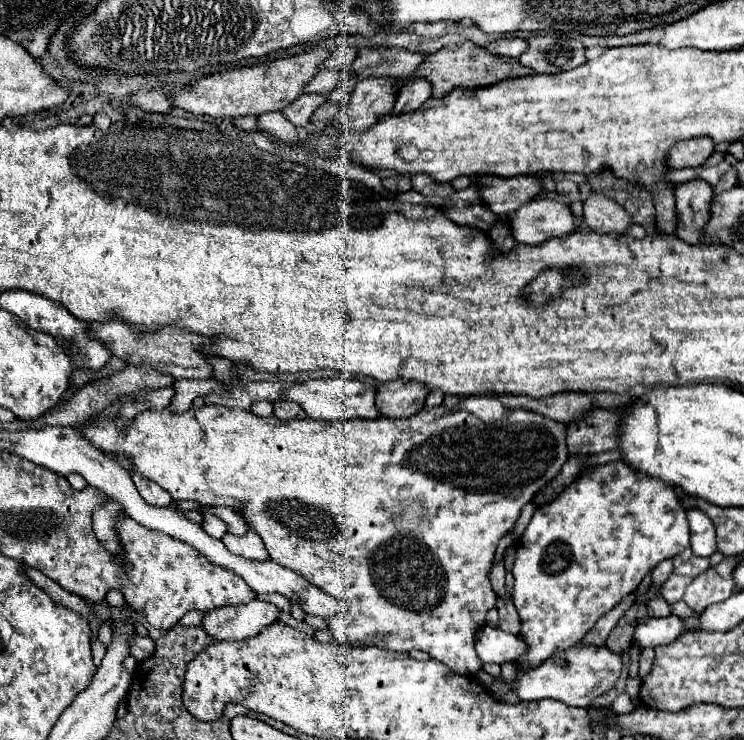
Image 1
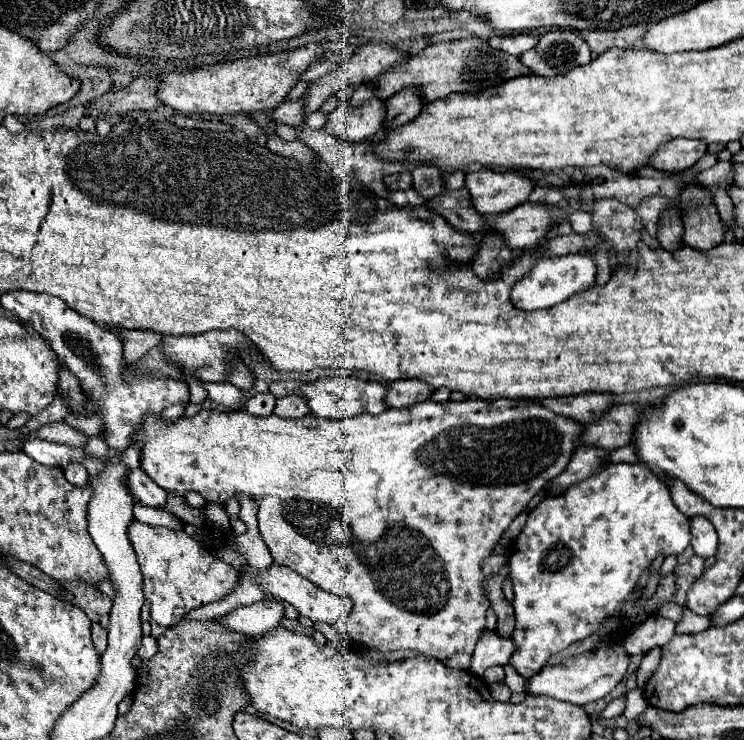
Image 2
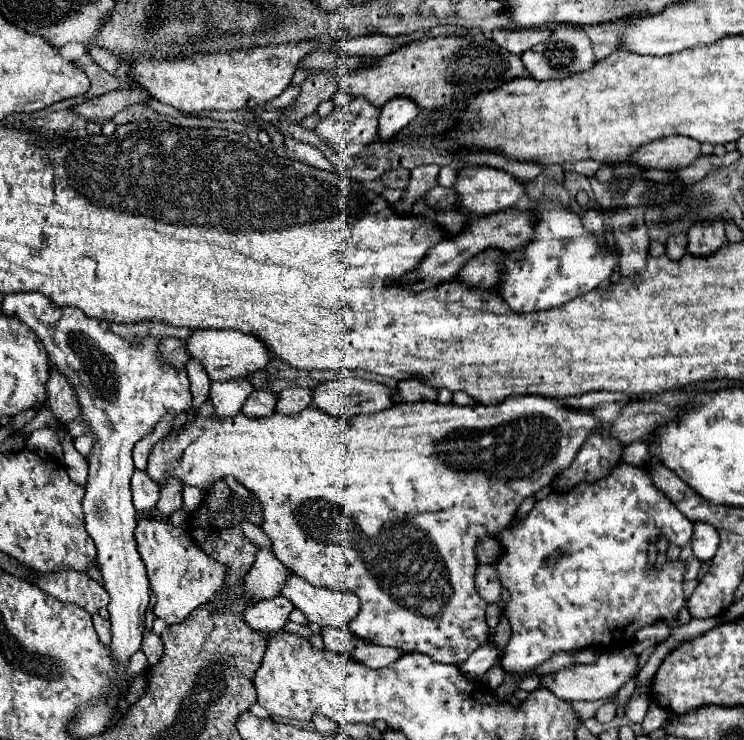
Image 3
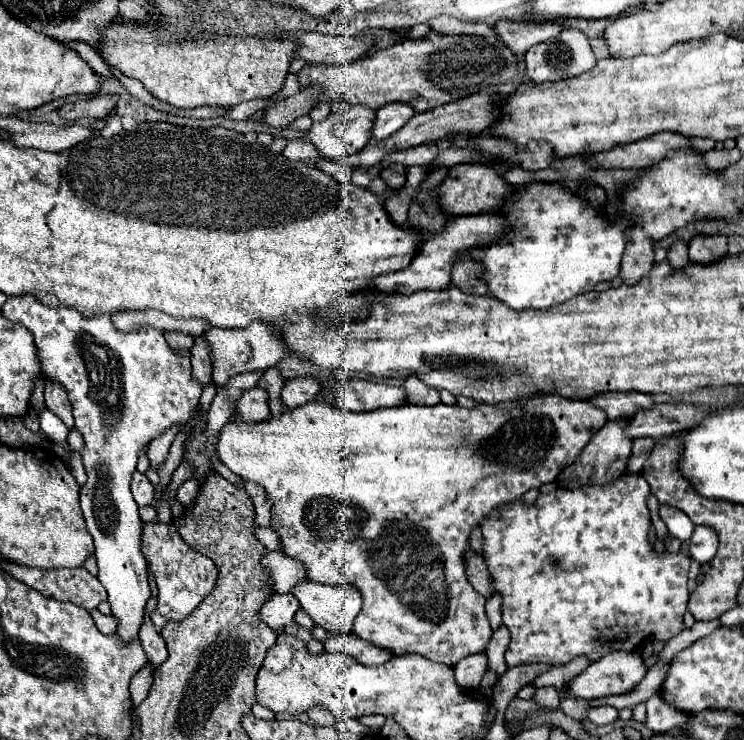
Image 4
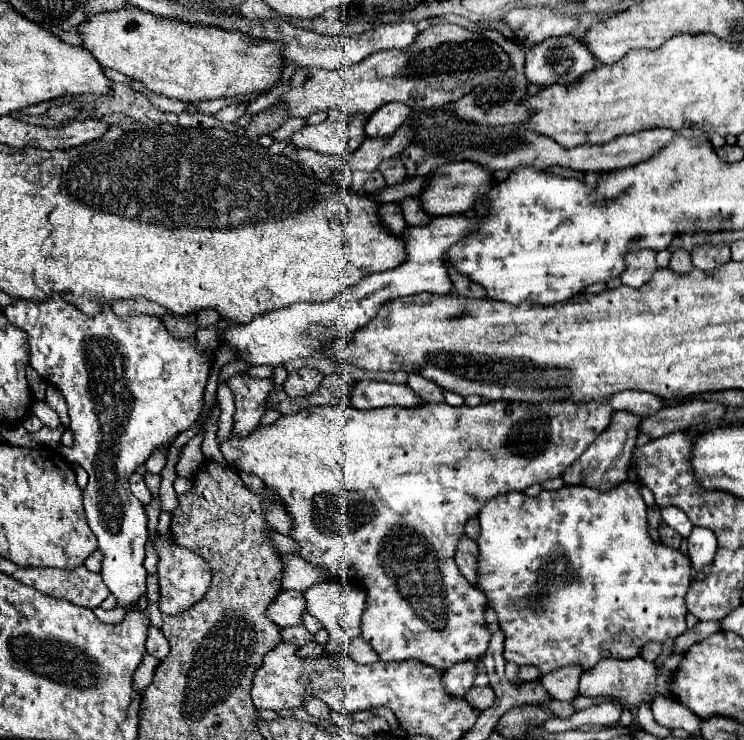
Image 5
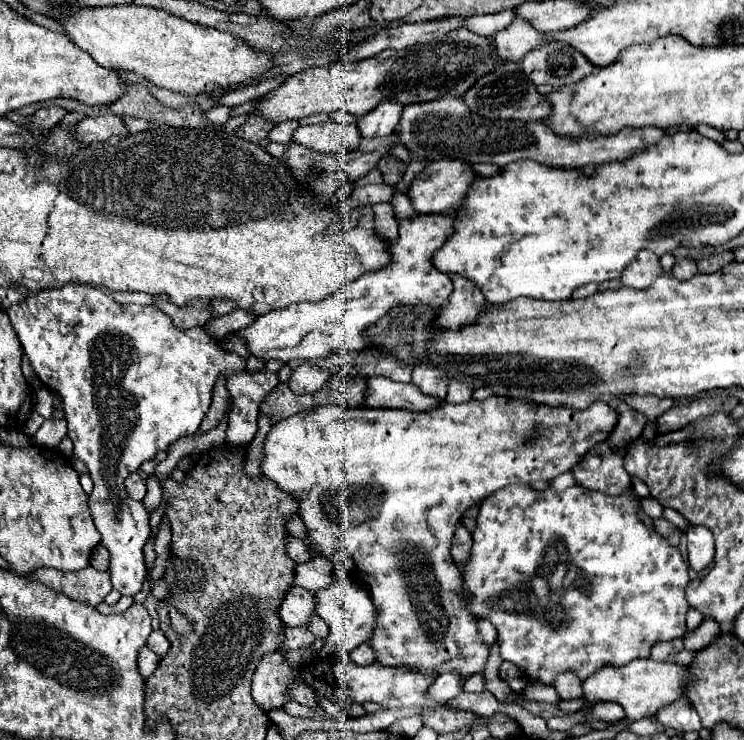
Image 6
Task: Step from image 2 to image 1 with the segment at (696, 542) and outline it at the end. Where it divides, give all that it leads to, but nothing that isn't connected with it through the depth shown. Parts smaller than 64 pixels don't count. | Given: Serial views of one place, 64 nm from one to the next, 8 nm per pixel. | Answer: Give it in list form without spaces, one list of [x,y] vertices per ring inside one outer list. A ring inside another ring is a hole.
[[[686,508],[688,524],[690,524],[690,548],[696,556],[712,556],[716,552],[716,534],[714,524],[706,512],[700,508]]]

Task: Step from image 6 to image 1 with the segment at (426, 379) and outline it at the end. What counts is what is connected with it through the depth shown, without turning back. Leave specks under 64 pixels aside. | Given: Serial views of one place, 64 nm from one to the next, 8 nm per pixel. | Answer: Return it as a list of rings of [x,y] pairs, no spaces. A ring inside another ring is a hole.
[[[394,380],[392,384],[380,384],[376,390],[376,408],[382,418],[404,420],[420,412],[426,400],[422,384],[404,384],[404,380]]]

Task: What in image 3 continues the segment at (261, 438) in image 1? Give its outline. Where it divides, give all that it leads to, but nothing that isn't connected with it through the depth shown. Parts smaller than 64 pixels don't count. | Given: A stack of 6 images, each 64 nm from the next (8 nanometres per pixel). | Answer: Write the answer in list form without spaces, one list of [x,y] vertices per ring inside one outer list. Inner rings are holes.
[[[512,396],[502,404],[496,406],[484,406],[484,404],[472,404],[472,406],[458,406],[458,404],[440,404],[440,402],[414,402],[414,404],[394,404],[392,408],[376,414],[358,414],[350,418],[336,418],[328,416],[320,410],[306,408],[304,412],[296,416],[280,416],[272,414],[268,418],[248,418],[242,412],[232,418],[218,418],[218,416],[198,416],[194,422],[184,424],[180,430],[174,430],[172,434],[158,440],[148,456],[148,476],[156,480],[158,484],[166,484],[168,478],[180,480],[184,486],[200,488],[202,492],[210,492],[212,484],[218,480],[226,480],[232,476],[238,480],[246,490],[250,490],[262,504],[262,524],[260,528],[266,532],[266,536],[272,542],[274,556],[292,572],[306,578],[310,584],[328,588],[328,590],[350,590],[360,600],[360,612],[350,622],[350,630],[354,636],[376,644],[376,646],[392,646],[402,652],[420,652],[432,656],[432,660],[442,664],[454,664],[462,666],[468,656],[484,642],[488,640],[488,626],[484,618],[486,602],[480,598],[474,578],[478,570],[476,560],[476,544],[484,542],[486,538],[496,538],[508,524],[514,520],[516,510],[520,504],[536,494],[540,488],[550,484],[562,470],[566,470],[574,456],[578,454],[584,440],[592,434],[592,428],[596,428],[598,420],[570,410],[556,400],[548,400],[544,396]],[[514,398],[522,398],[522,412],[514,408]]]

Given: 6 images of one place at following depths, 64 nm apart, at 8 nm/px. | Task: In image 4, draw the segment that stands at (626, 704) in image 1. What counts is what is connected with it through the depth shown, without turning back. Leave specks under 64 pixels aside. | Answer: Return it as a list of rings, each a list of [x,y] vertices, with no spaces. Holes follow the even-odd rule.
[[[596,706],[588,712],[588,720],[594,724],[612,724],[618,720],[618,710],[614,706]]]

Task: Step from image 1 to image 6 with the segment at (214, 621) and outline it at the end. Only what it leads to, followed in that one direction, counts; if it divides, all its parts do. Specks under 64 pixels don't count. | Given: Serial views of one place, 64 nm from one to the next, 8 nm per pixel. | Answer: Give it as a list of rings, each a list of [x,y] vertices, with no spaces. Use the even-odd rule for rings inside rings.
[[[290,588],[278,608],[278,618],[284,626],[302,626],[310,622],[310,616],[314,614],[314,600],[312,592],[304,588]]]

